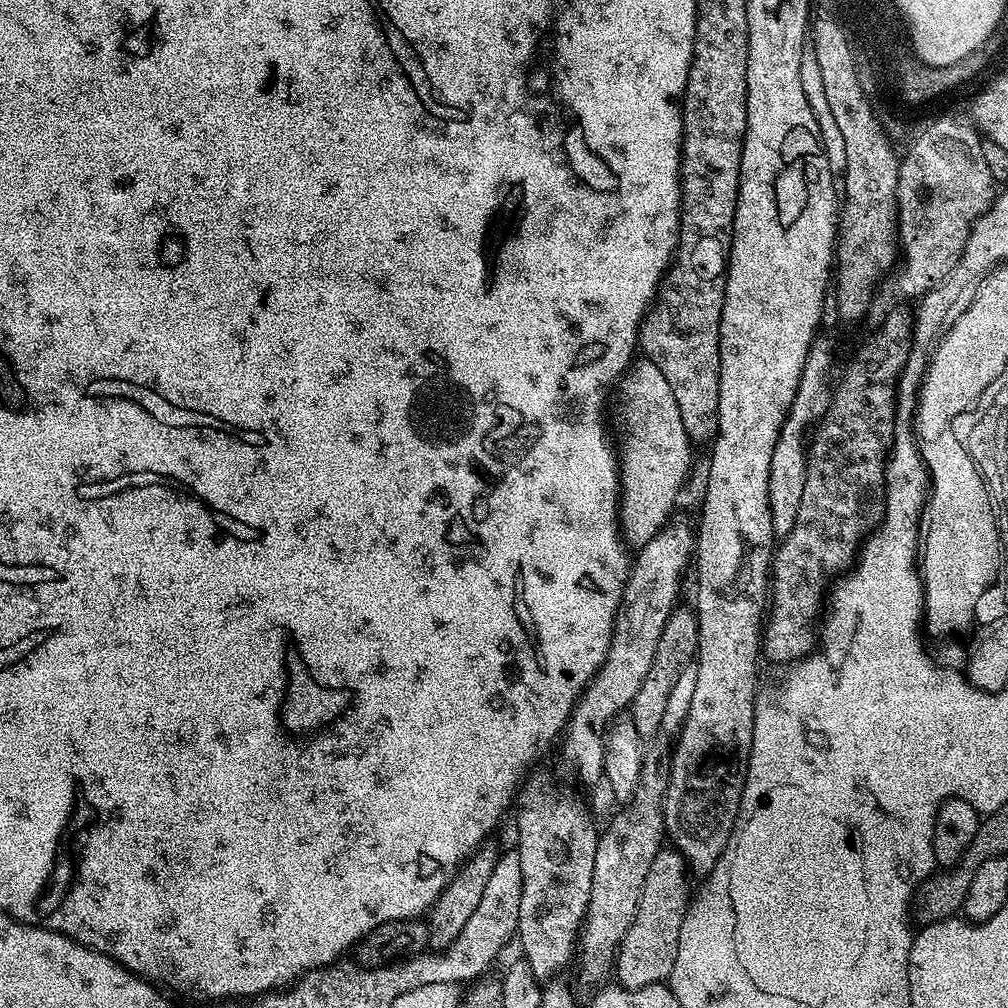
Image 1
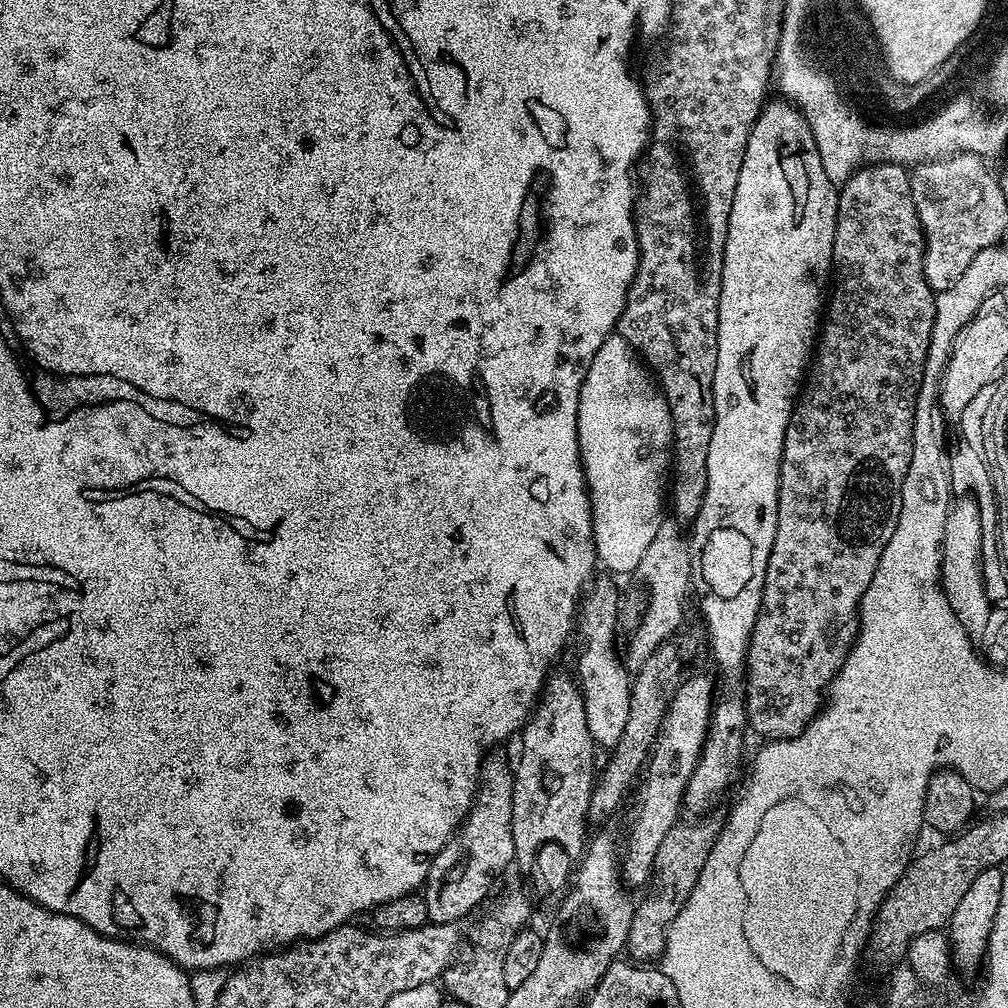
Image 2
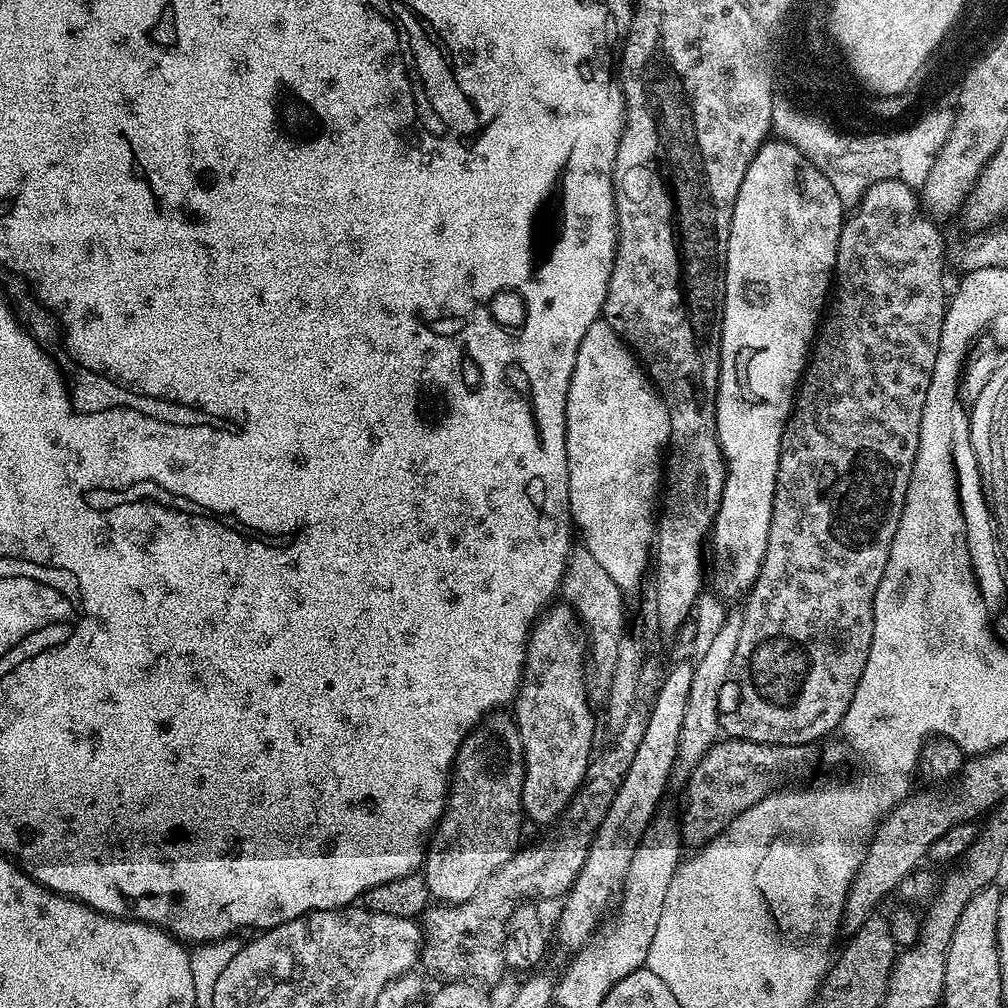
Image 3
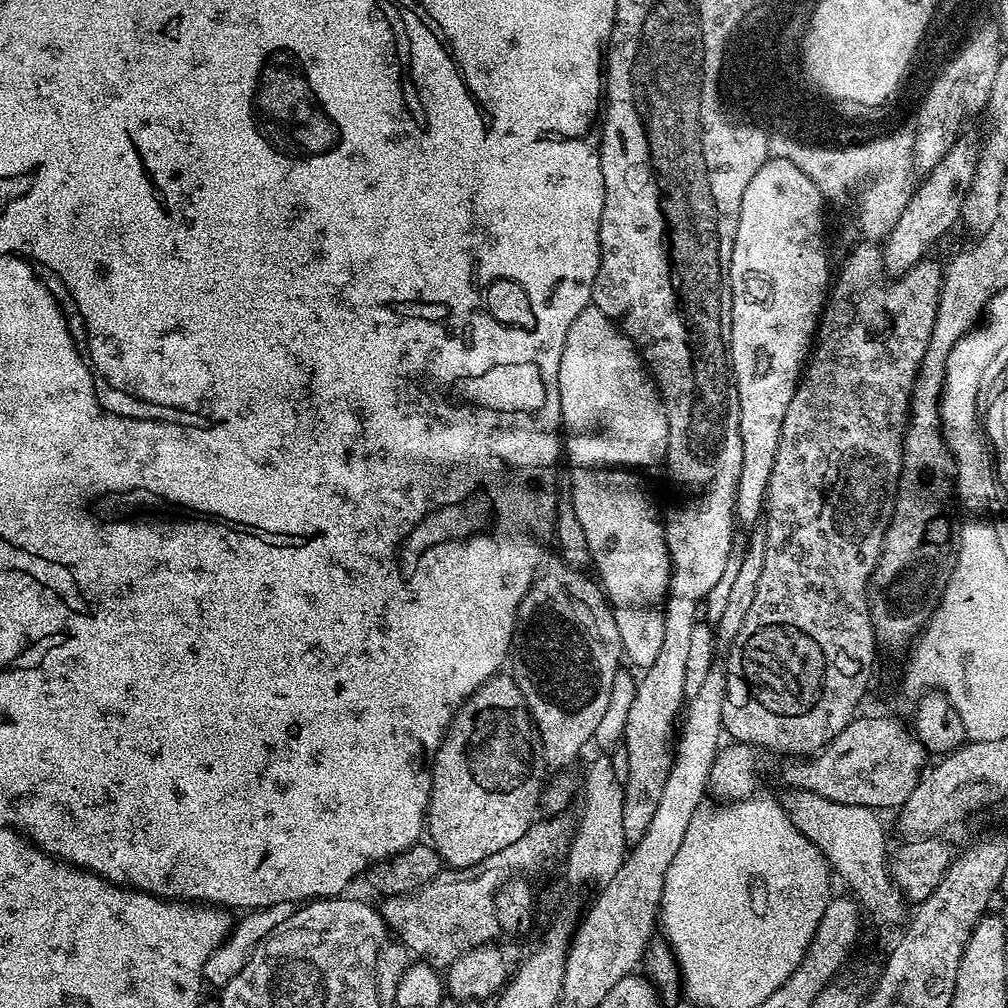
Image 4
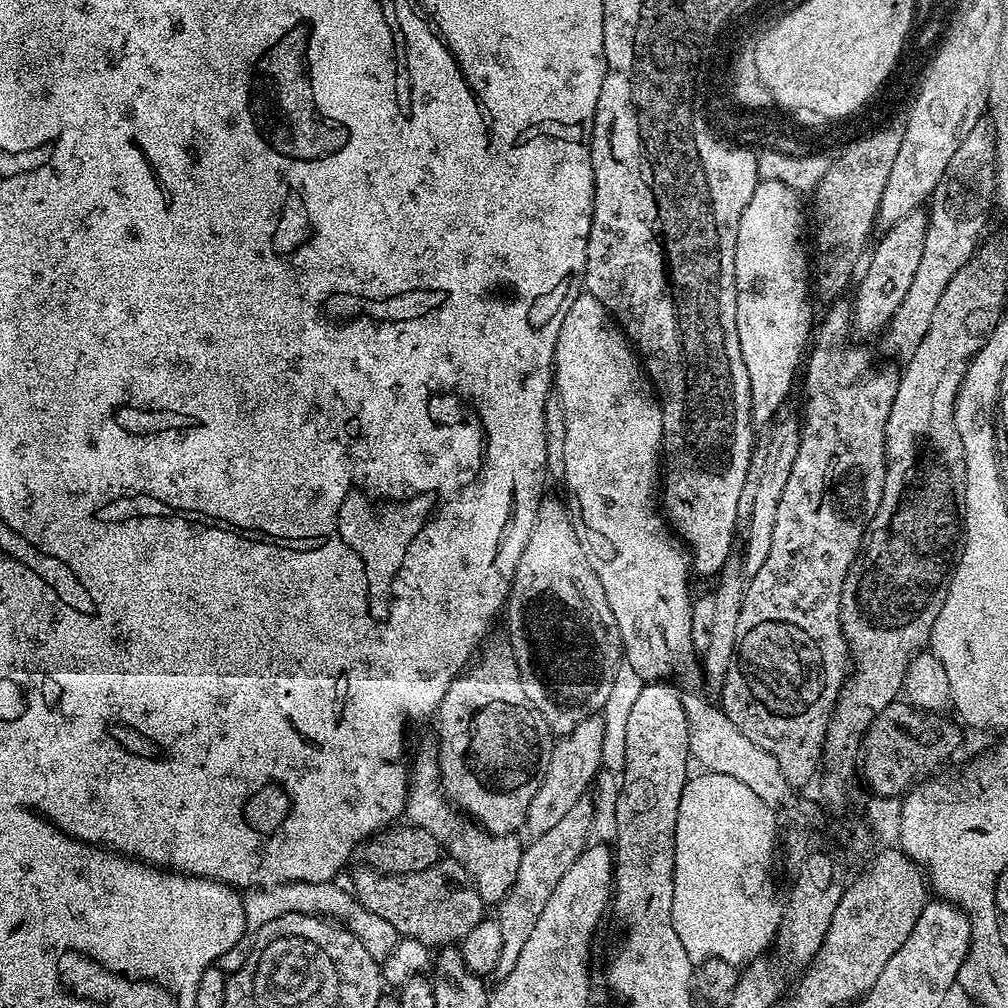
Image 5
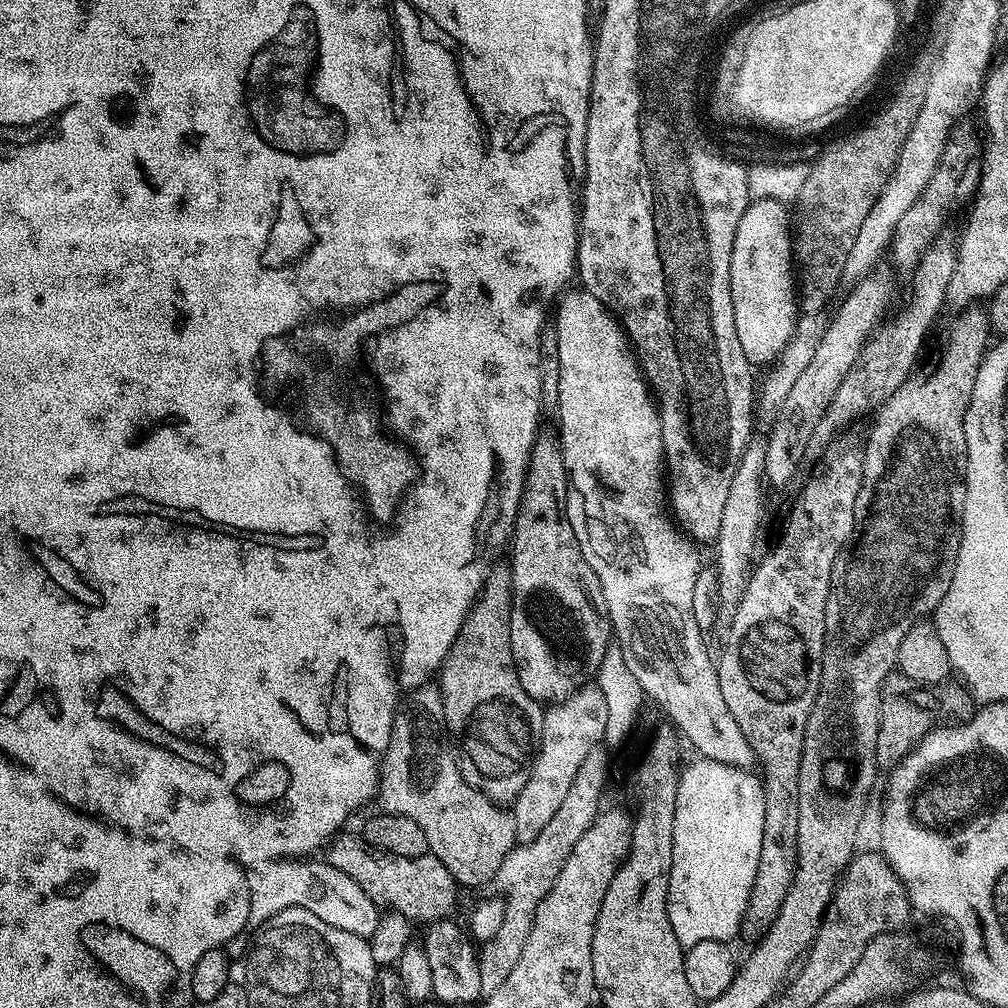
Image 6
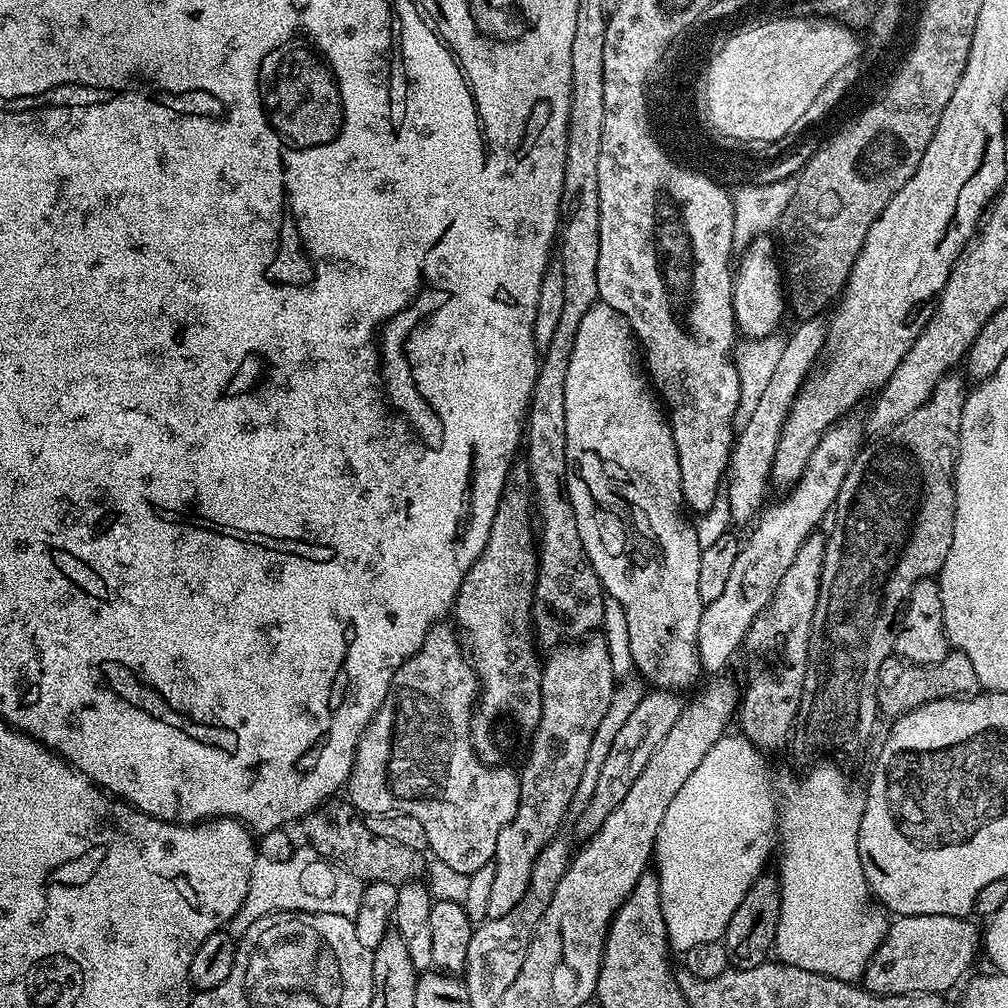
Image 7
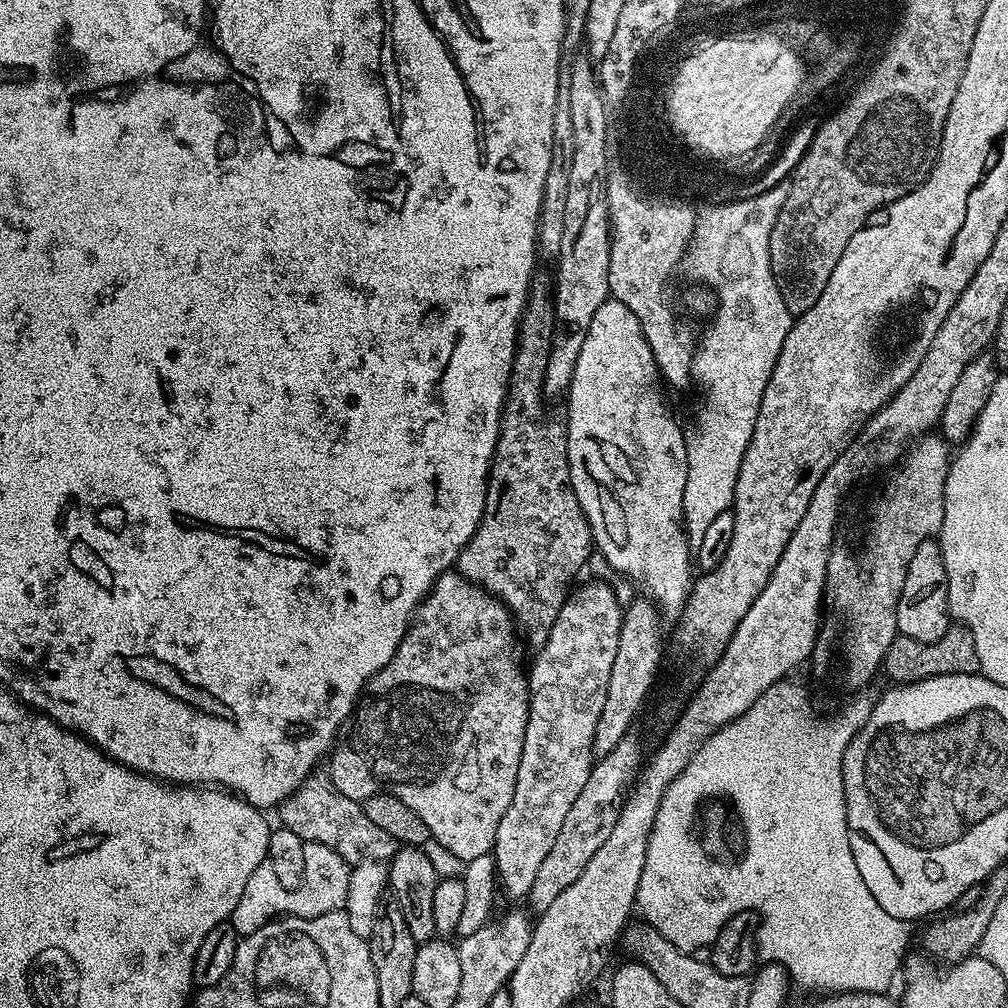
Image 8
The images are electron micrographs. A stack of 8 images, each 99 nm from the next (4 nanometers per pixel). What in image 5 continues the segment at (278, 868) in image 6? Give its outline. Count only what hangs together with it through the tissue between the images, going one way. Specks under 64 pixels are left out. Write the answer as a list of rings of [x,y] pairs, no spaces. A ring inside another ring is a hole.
[[[294,882],[293,884],[275,884],[272,888],[254,888],[244,896],[244,913],[249,929],[259,930],[266,922],[274,922],[274,918],[282,918],[286,914],[301,912],[307,916],[322,916],[325,918],[340,918],[345,916],[346,927],[352,931],[370,950],[370,954],[377,958],[383,958],[394,950],[398,934],[386,918],[378,918],[378,914],[370,914],[360,901],[347,887],[339,888],[339,883],[329,882],[319,884],[318,882]]]

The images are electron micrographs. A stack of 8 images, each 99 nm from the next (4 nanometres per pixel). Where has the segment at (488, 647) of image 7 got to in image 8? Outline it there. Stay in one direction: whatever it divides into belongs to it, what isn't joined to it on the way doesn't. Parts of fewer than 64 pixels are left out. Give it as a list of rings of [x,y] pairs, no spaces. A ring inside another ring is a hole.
[[[540,278],[533,279],[532,287],[528,294],[528,304],[524,308],[524,316],[520,320],[520,332],[516,335],[516,357],[512,367],[512,380],[508,383],[508,397],[504,400],[504,413],[500,416],[500,433],[496,449],[492,455],[492,468],[488,471],[488,489],[486,490],[486,506],[484,507],[484,517],[480,520],[480,525],[476,527],[476,533],[472,535],[472,541],[460,551],[460,556],[456,560],[454,568],[461,576],[468,579],[471,584],[477,584],[480,588],[485,588],[492,596],[497,596],[502,603],[508,607],[517,625],[528,635],[528,640],[533,644],[533,649],[540,649],[546,642],[550,630],[554,626],[554,618],[558,618],[560,607],[566,599],[568,583],[580,572],[580,567],[588,560],[588,555],[593,555],[594,545],[592,543],[592,531],[588,525],[588,519],[584,517],[582,506],[576,500],[576,495],[570,484],[570,466],[568,465],[568,430],[563,419],[555,420],[552,416],[544,413],[544,371],[548,361],[548,351],[552,334],[556,326],[556,309],[554,307],[554,296],[550,291],[550,284]]]

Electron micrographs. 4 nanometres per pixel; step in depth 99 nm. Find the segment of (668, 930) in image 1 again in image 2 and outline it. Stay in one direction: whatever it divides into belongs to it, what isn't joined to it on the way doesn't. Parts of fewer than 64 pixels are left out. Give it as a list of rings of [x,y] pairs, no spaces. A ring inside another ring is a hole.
[[[692,818],[689,824],[678,822],[662,838],[662,846],[658,846],[658,854],[654,854],[650,888],[654,891],[644,901],[635,905],[632,914],[632,925],[626,945],[626,952],[636,962],[656,962],[664,952],[664,939],[668,936],[668,927],[676,920],[676,915],[684,908],[684,902],[697,889],[702,866],[706,866],[706,858],[720,837],[721,821],[712,818]]]

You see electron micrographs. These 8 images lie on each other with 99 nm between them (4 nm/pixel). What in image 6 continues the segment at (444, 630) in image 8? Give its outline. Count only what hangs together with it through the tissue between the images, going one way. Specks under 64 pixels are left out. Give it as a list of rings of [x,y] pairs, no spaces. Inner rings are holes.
[[[421,686],[411,689],[399,701],[388,749],[378,760],[378,801],[380,800],[381,804],[379,807],[395,816],[405,816],[418,822],[418,826],[422,826],[422,834],[426,834],[429,853],[438,857],[442,866],[450,870],[450,874],[456,878],[457,885],[480,888],[483,884],[496,880],[506,854],[510,854],[513,848],[517,847],[516,820],[507,807],[501,806],[464,779],[457,753],[453,745],[452,748],[448,745],[448,740],[450,741],[450,733],[444,719],[444,698],[439,687]]]

